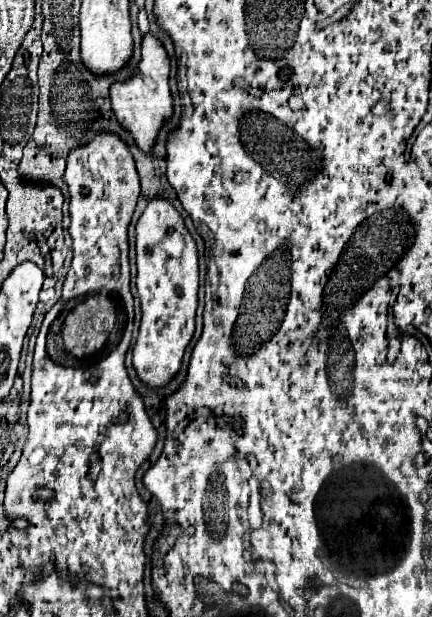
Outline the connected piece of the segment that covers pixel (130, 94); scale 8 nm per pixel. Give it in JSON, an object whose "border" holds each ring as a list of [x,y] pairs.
{"border":[[[152,34],[142,36],[142,56],[138,62],[138,68],[134,74],[124,82],[114,82],[110,88],[112,98],[112,110],[120,124],[132,132],[136,144],[140,150],[148,152],[152,148],[152,142],[156,140],[156,134],[162,126],[162,122],[172,114],[172,98],[168,88],[168,72],[170,72],[170,58],[164,50],[162,42]]]}

